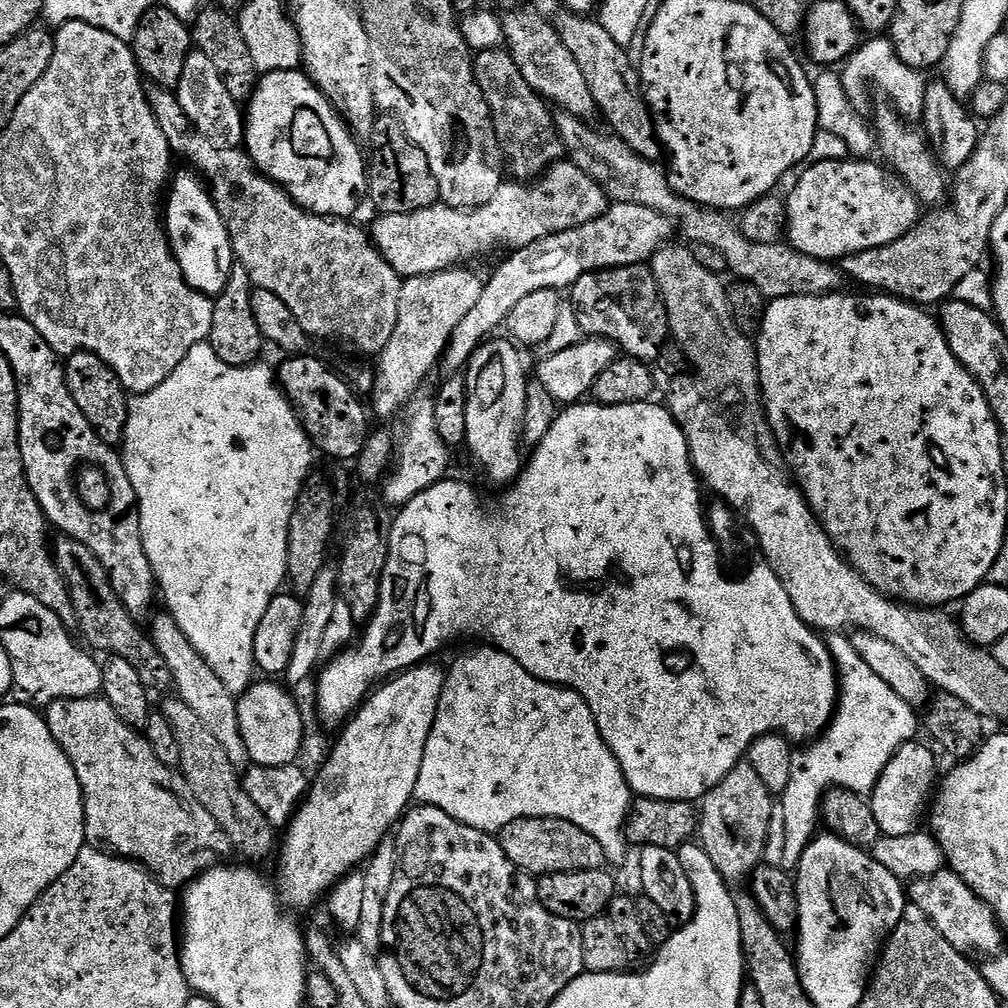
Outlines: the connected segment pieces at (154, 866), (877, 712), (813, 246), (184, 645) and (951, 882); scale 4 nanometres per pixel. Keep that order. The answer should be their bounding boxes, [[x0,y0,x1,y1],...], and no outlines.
[[46,696,230,890],[778,634,917,870],[787,158,922,262],[150,614,249,766],[906,869,1004,956]]

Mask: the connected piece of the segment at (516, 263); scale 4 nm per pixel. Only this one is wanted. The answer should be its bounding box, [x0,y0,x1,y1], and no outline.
[442,204,674,373]

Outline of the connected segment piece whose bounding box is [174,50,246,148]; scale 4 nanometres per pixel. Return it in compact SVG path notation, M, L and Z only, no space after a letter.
M197 50L188 53L181 80L177 82L174 91L178 102L182 102L182 110L186 110L186 118L190 118L190 122L194 122L194 126L202 130L206 138L225 148L238 148L244 144L245 113L226 90L217 67L206 54Z

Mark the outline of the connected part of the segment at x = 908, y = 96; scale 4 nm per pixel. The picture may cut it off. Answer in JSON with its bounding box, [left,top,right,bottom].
[842,38,926,122]

